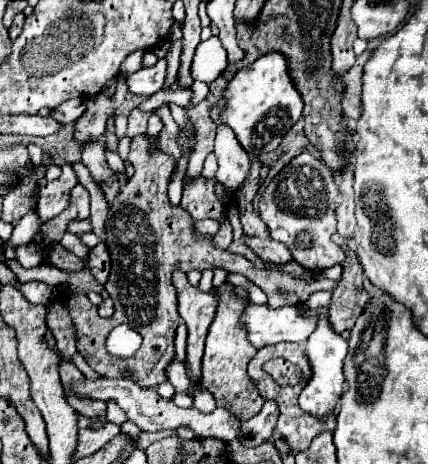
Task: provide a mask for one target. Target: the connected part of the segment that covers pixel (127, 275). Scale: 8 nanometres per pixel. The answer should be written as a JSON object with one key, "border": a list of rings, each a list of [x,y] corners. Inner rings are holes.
{"border":[[[141,134],[131,138],[129,162],[135,166],[135,174],[121,186],[121,192],[109,208],[105,222],[105,244],[111,254],[111,274],[105,290],[115,302],[115,314],[111,318],[101,318],[87,296],[71,294],[69,298],[69,314],[75,322],[79,338],[79,354],[85,356],[87,364],[93,366],[93,370],[97,370],[103,378],[127,378],[143,388],[155,388],[161,382],[167,382],[165,370],[175,358],[173,342],[179,326],[177,292],[171,284],[175,268],[207,270],[215,268],[217,262],[223,262],[225,270],[239,272],[261,286],[267,294],[267,304],[272,308],[295,304],[299,300],[304,303],[313,292],[333,291],[337,286],[336,281],[328,278],[306,283],[304,279],[298,280],[287,272],[257,268],[245,256],[217,248],[213,244],[213,236],[197,234],[193,218],[181,206],[173,206],[167,198],[167,184],[175,170],[175,160],[171,154],[157,148],[157,136],[151,138]],[[115,324],[133,324],[143,336],[141,348],[131,358],[113,358],[105,350],[105,338]]]}

